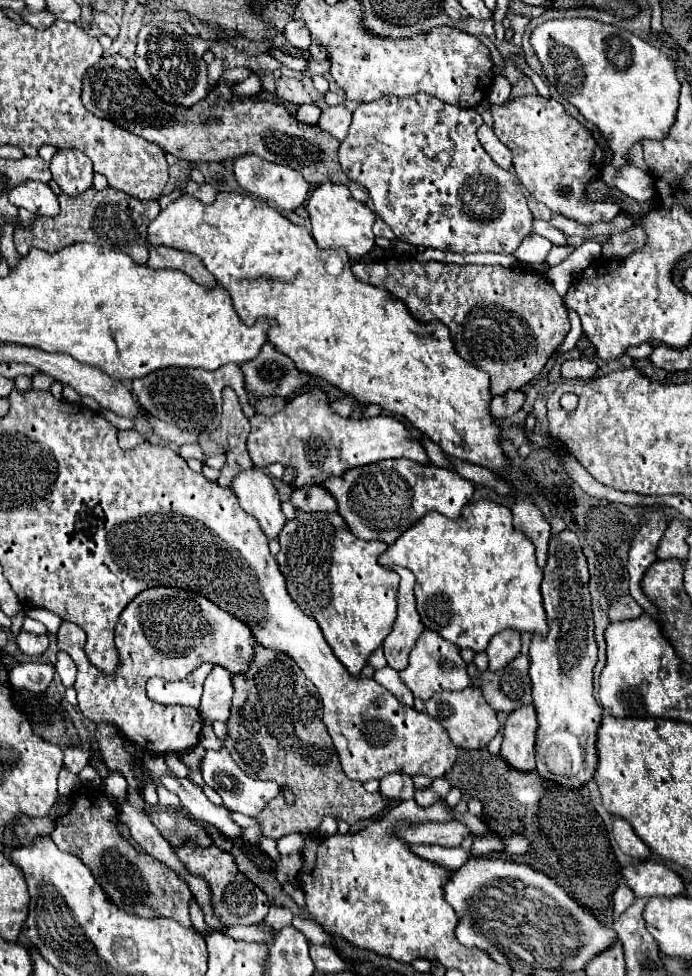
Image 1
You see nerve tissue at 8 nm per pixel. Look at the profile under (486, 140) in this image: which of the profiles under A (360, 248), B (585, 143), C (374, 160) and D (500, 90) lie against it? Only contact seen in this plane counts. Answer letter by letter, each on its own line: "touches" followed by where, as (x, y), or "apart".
A: apart
B: touches (505, 145)
C: touches (487, 152)
D: apart

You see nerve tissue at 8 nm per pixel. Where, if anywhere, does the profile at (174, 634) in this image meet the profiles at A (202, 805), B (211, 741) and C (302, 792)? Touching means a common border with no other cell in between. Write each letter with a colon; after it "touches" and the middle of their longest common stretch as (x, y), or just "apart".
A: touches (153, 753)
B: touches (199, 733)
C: touches (250, 662)

